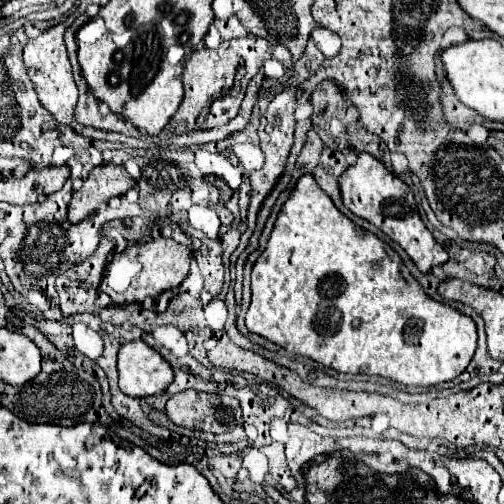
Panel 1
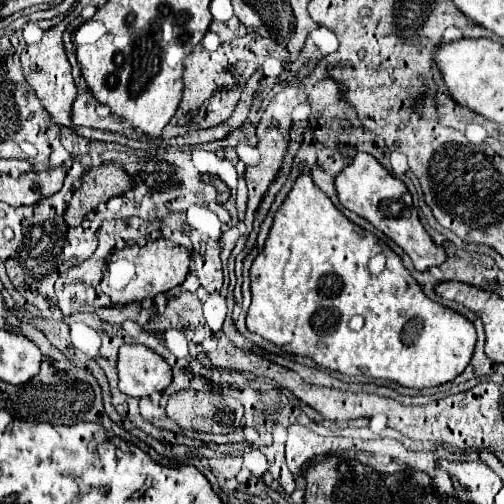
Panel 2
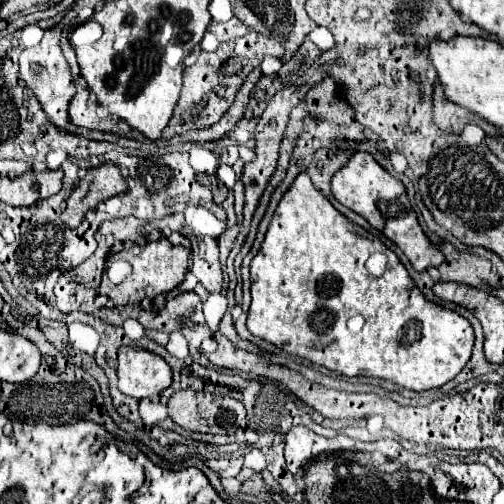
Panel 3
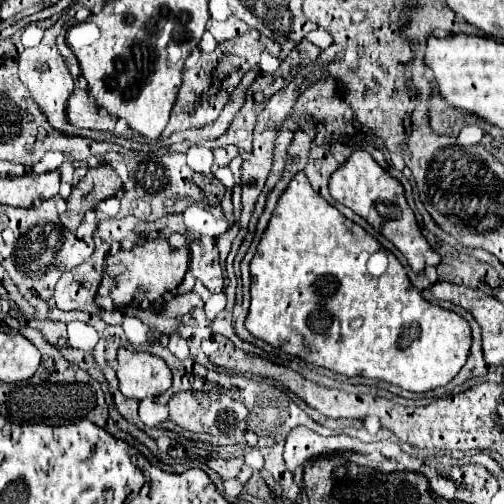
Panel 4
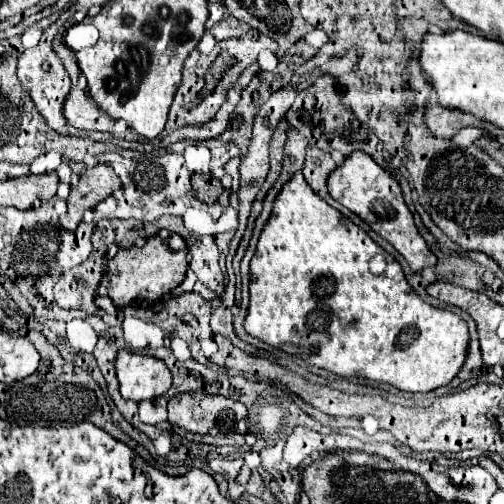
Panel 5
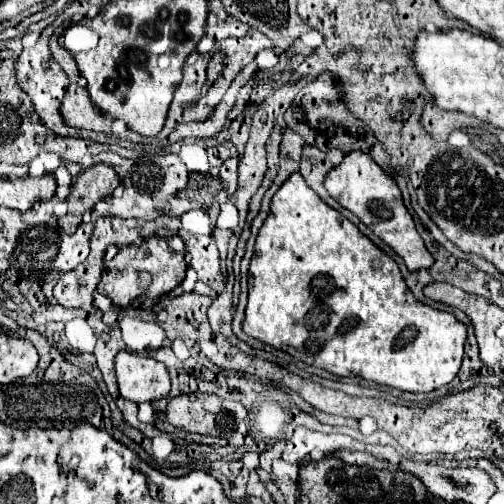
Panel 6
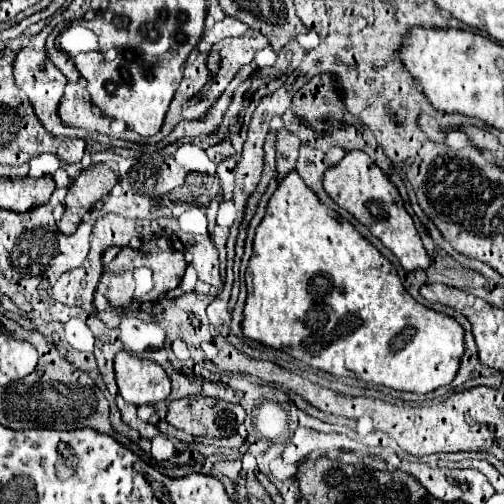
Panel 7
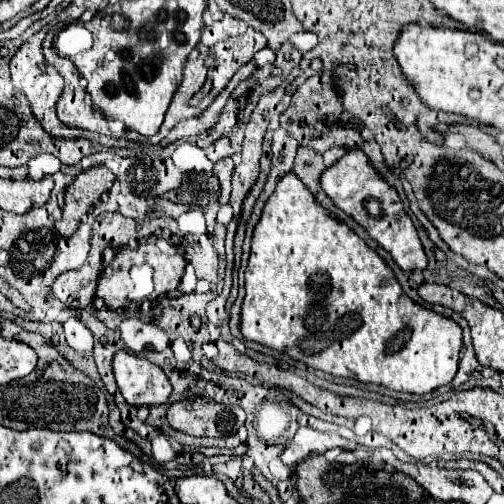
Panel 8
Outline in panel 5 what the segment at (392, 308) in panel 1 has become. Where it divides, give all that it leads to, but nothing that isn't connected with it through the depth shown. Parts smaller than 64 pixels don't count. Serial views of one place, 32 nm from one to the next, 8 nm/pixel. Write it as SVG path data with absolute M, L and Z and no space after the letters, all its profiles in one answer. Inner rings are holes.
M296 172L286 184L284 188L280 190L280 194L276 196L274 200L274 208L272 208L272 214L266 222L266 226L262 228L260 232L260 238L258 238L258 244L256 244L256 254L250 262L250 306L248 306L248 314L246 314L246 320L244 320L244 330L274 346L274 348L280 348L292 356L298 356L302 358L308 366L316 366L316 368L324 368L324 370L330 370L338 376L344 376L344 378L350 378L350 376L360 376L360 378L366 378L366 380L374 380L374 382L386 382L386 384L392 384L396 386L398 390L406 390L406 392L430 392L434 388L440 388L440 386L446 386L452 382L452 378L458 374L458 370L462 368L464 364L464 358L466 358L466 346L468 346L468 326L464 320L460 320L454 312L450 310L442 310L442 308L434 308L430 304L426 304L422 298L418 298L414 294L414 290L408 286L406 278L404 278L404 272L400 268L400 264L394 260L392 254L384 254L386 258L386 270L382 274L372 274L368 270L368 262L374 254L384 254L384 250L364 232L360 230L354 222L350 222L346 216L342 216L336 208L328 206L304 180L304 176L300 172ZM288 230L288 234L286 234ZM294 230L294 234L292 234ZM288 236L290 242L282 242L282 238Z

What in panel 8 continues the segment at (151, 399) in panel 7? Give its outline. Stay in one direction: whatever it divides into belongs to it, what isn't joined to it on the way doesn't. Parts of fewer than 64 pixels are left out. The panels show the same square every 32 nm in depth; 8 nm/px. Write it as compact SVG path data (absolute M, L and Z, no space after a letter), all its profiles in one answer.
M118 352L112 362L116 384L124 400L136 408L154 408L168 402L172 386L160 366L128 352Z

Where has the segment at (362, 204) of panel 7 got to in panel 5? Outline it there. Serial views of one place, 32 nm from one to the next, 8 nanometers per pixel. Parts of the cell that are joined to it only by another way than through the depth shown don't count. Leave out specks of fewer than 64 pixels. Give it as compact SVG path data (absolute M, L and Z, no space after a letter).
M352 152L336 170L330 172L326 184L330 196L348 210L352 210L356 216L360 216L386 242L390 242L404 256L412 272L420 272L422 268L436 264L436 256L430 252L424 238L414 226L414 218L404 204L402 190L396 178L384 172L366 152Z

